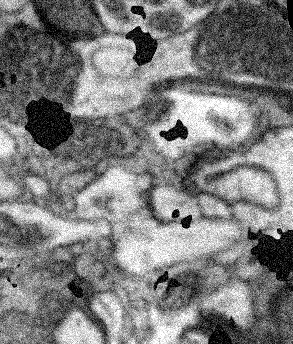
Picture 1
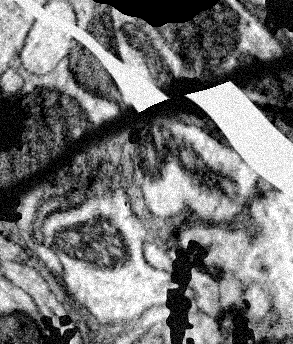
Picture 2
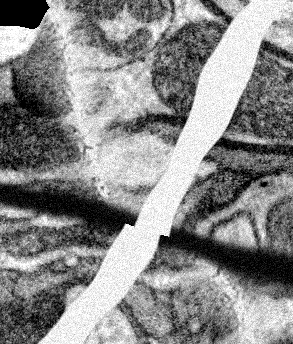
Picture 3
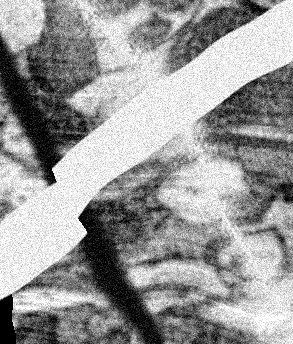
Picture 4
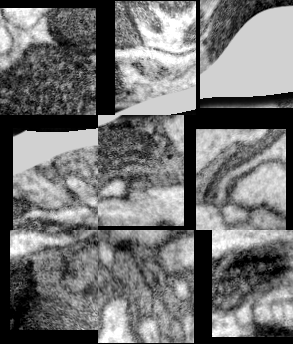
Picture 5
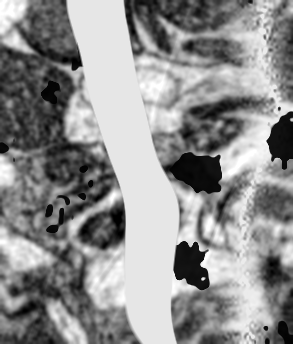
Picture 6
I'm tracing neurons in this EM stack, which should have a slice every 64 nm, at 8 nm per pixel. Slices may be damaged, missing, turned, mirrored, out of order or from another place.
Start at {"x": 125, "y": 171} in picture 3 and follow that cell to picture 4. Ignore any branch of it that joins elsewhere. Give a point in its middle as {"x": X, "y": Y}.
{"x": 193, "y": 190}

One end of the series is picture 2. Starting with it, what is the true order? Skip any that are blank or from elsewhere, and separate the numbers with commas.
2, 6, 1, 5, 4, 3

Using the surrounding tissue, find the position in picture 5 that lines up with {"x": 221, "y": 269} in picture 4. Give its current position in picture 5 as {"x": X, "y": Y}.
{"x": 220, "y": 205}

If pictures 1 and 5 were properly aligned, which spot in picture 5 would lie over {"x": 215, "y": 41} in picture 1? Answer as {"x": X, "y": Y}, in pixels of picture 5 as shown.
{"x": 231, "y": 19}

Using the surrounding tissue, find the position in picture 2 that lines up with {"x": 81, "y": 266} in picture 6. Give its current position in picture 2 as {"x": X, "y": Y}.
{"x": 71, "y": 273}

